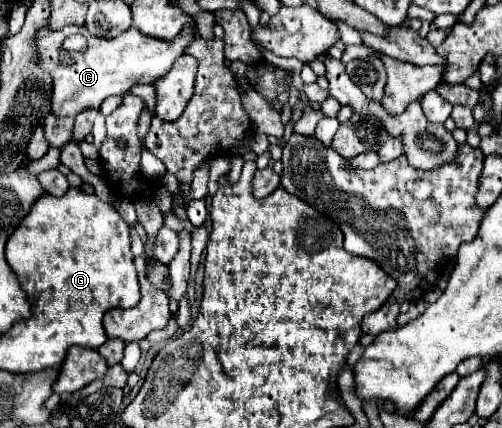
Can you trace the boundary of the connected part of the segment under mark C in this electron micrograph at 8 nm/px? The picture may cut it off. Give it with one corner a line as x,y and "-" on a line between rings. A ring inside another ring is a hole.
195,21
187,23
173,41
147,37
147,35
139,33
139,29
135,29
135,27
123,31
115,39
97,39
91,33
87,33
87,27
77,27
77,25
65,27
63,31
41,29
37,33
39,65
43,69
49,69
49,73
53,77
53,113
57,117
75,117
77,113
81,113
85,109
99,109
107,97
123,95
137,83
157,81
159,77
169,73
175,59
179,55
183,55
185,47
193,39
195,39
-
75,33
85,35
89,41
89,47
85,53
71,53
71,59
75,59
71,65
61,65
59,51
61,51
63,39
69,35
75,35

